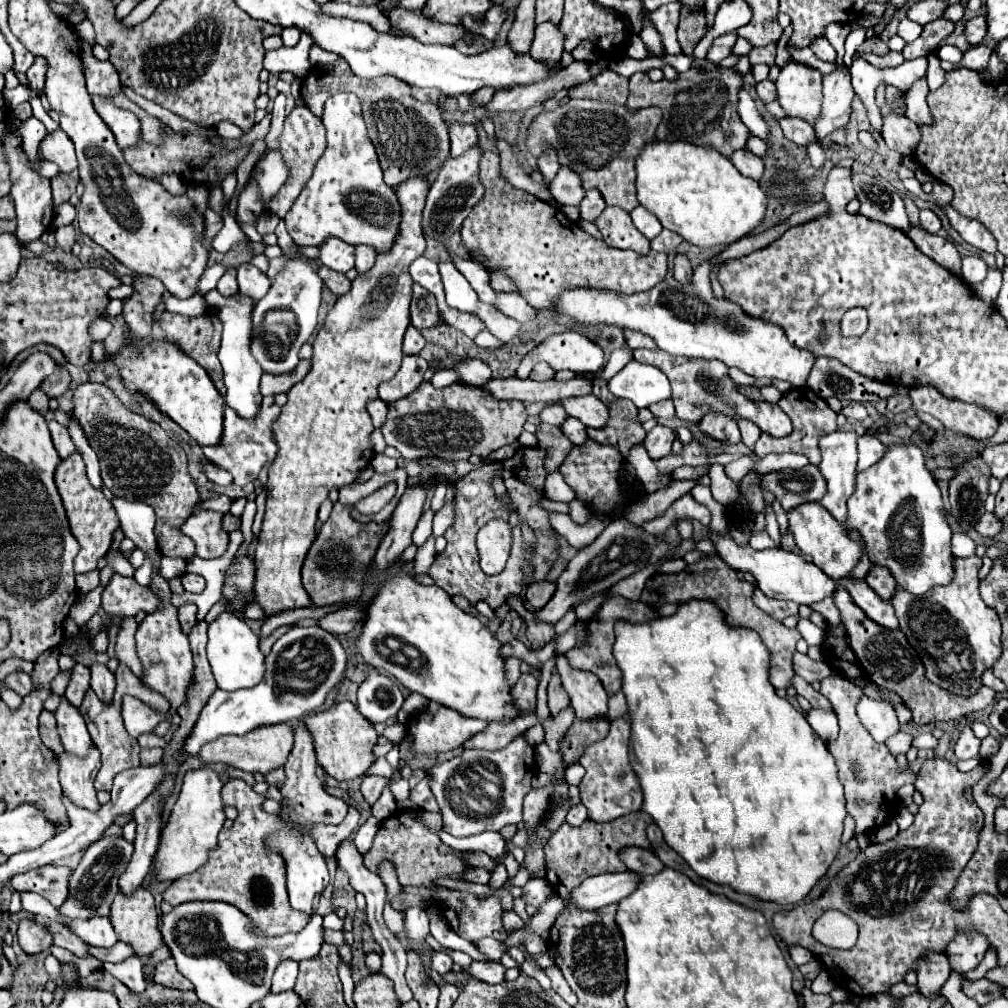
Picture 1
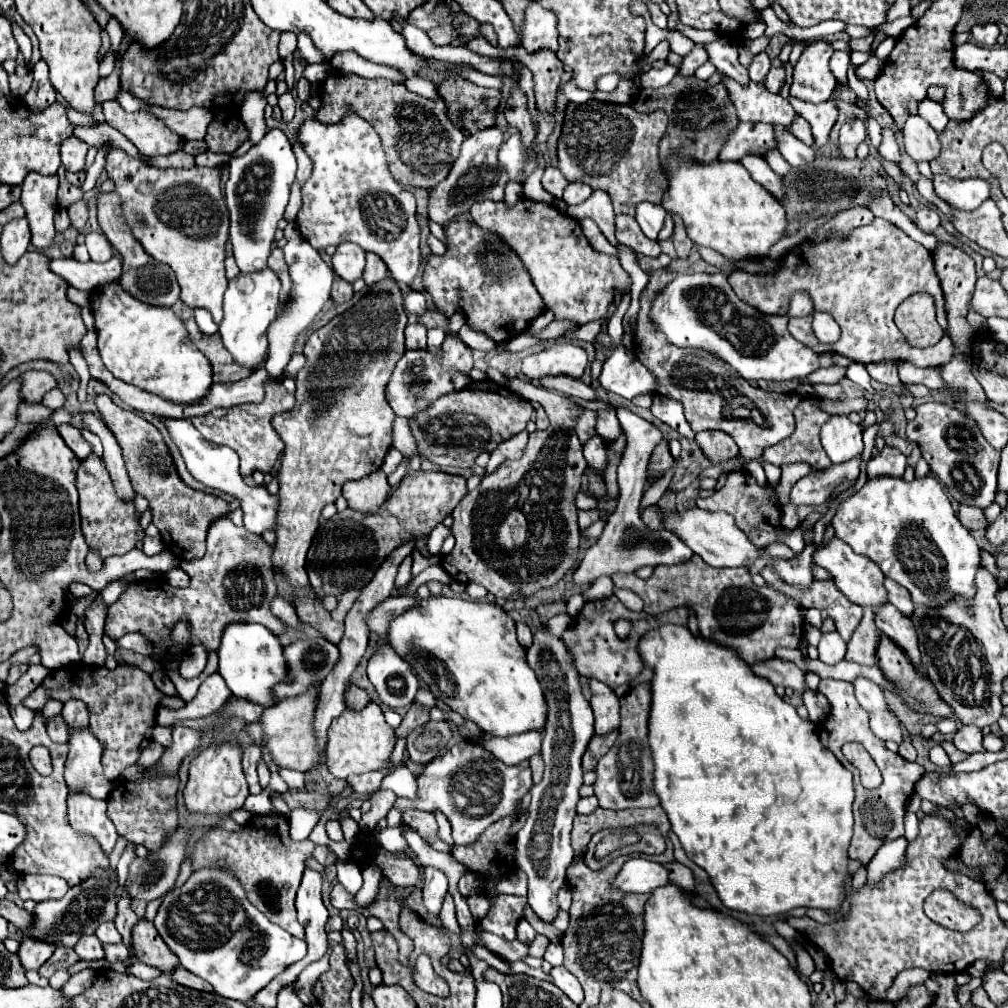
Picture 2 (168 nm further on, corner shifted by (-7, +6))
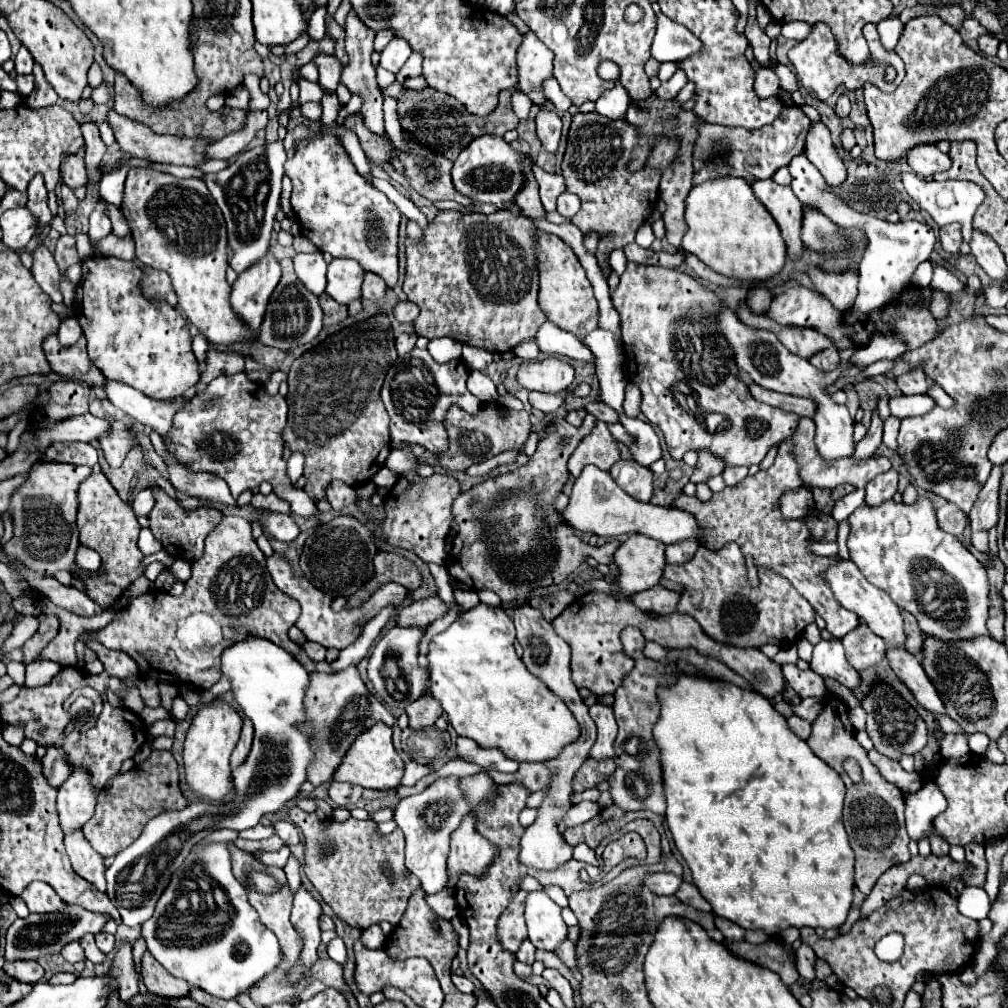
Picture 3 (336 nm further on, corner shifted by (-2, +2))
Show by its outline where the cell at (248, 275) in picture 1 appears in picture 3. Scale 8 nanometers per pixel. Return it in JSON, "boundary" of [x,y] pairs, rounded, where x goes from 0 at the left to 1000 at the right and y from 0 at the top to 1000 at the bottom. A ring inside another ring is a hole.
{"boundary":[[[273,140],[235,154],[233,160],[217,172],[201,172],[201,170],[195,172],[195,176],[201,176],[205,188],[209,189],[209,195],[215,199],[225,219],[227,245],[233,249],[227,263],[231,265],[233,271],[243,269],[247,263],[255,261],[267,249],[267,237],[279,193],[281,162],[284,159],[285,153],[281,148],[281,142]]]}

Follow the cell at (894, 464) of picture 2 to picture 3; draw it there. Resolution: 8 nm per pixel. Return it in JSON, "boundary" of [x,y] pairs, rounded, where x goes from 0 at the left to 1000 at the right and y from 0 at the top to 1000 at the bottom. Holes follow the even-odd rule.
{"boundary":[[[884,465],[880,469],[870,471],[862,481],[860,481],[860,491],[858,499],[860,501],[874,501],[882,497],[890,489],[890,469]]]}

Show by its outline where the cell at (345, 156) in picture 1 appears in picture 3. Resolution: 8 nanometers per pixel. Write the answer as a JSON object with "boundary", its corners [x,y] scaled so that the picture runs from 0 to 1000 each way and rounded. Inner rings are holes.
{"boundary":[[[295,124],[291,130],[297,140],[295,152],[285,158],[283,174],[291,182],[289,203],[297,217],[299,231],[318,249],[330,255],[352,257],[362,269],[382,277],[392,285],[396,275],[394,263],[394,227],[398,219],[396,207],[382,191],[368,186],[346,160],[340,144],[330,134],[313,134],[305,126]]]}

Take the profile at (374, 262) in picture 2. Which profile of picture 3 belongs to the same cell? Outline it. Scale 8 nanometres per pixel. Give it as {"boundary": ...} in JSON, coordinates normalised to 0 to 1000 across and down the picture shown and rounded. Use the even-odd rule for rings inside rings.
{"boundary":[[[362,271],[362,279],[360,279],[360,297],[366,299],[378,299],[382,295],[384,283],[378,275],[370,273],[370,271]]]}

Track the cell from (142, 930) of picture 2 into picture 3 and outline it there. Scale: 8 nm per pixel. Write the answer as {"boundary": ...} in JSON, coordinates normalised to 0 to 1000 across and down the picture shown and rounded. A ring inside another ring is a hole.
{"boundary":[[[148,945],[142,947],[142,975],[148,985],[172,991],[172,989],[188,989],[188,983],[191,981],[188,975],[164,965],[164,959],[158,957]]]}

